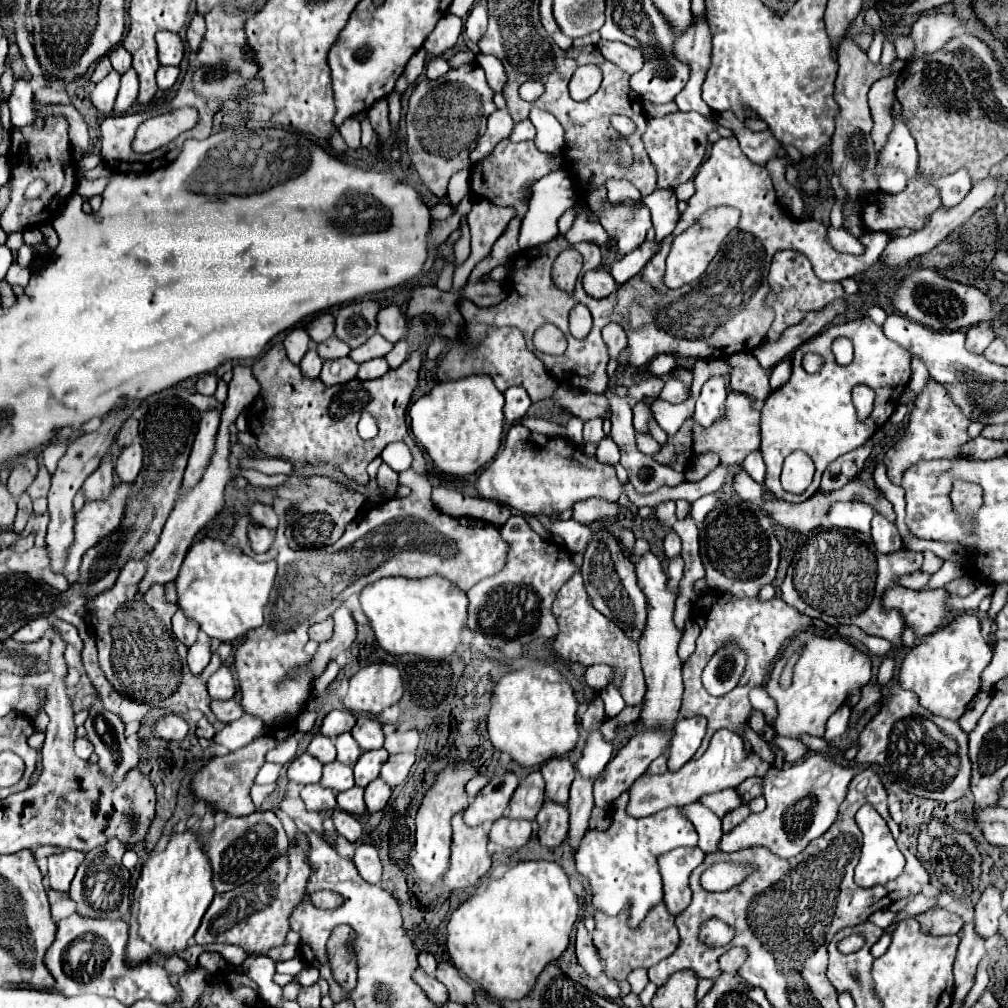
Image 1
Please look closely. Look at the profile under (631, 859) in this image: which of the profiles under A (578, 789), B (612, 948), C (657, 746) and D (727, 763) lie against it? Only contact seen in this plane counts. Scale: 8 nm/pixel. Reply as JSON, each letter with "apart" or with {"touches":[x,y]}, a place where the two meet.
{"A":{"touches":[580,840]},"B":{"touches":[628,914]},"C":{"touches":[615,799]},"D":{"touches":[650,814]}}

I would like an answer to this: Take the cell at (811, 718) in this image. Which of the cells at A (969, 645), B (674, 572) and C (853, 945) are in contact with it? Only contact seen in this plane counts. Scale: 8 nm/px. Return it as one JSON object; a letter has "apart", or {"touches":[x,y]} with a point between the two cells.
{"A":"apart","B":"apart","C":"apart"}

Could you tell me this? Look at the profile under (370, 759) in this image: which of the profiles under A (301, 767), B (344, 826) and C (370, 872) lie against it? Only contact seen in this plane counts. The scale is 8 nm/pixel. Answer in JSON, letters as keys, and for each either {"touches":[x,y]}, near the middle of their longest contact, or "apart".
{"A":"apart","B":"apart","C":"apart"}

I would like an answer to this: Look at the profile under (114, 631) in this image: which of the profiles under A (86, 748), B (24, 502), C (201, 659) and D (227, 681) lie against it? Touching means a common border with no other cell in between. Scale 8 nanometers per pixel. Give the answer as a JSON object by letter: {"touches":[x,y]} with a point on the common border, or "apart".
{"A":"apart","B":"apart","C":{"touches":[187,664]},"D":{"touches":[207,691]}}

